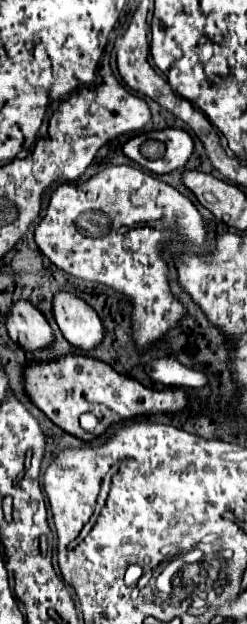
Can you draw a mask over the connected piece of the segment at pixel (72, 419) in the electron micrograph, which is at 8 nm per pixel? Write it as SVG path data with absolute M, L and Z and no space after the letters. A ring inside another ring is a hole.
M66 354L50 362L30 362L22 376L30 402L40 408L56 426L78 436L80 440L92 440L92 436L86 434L78 422L80 414L84 412L94 414L104 432L118 420L134 418L144 412L176 412L188 406L188 398L182 390L148 390L140 382L118 374L110 364L84 354Z

